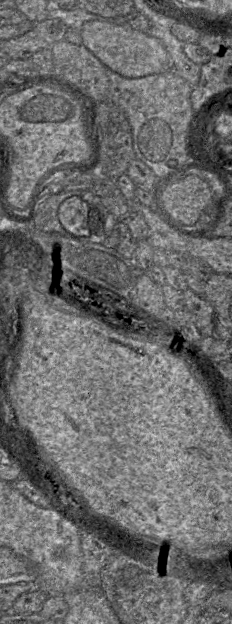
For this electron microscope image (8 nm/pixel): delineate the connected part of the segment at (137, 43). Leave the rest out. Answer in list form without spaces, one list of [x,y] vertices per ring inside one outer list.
[[[90,20],[80,30],[82,44],[106,67],[126,78],[140,78],[173,70],[171,59],[163,43],[149,35],[133,29],[128,24],[116,24],[113,20]]]

